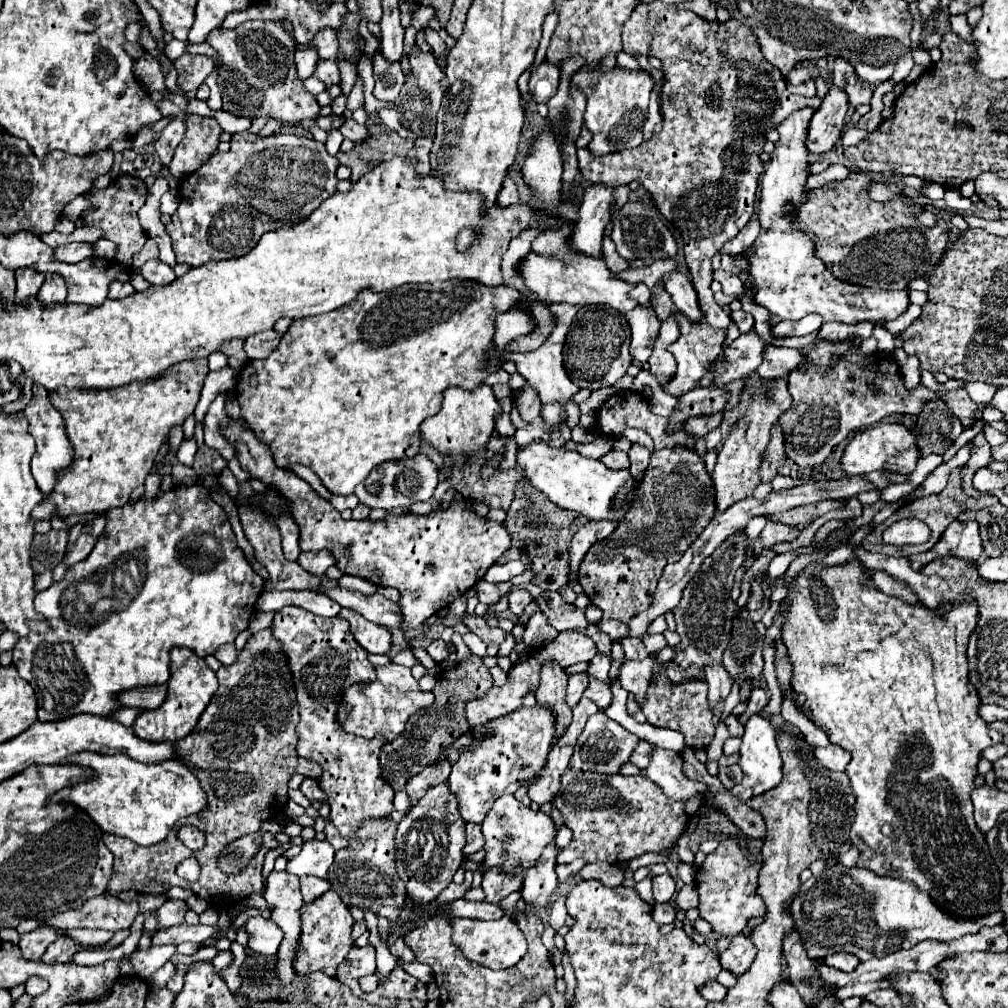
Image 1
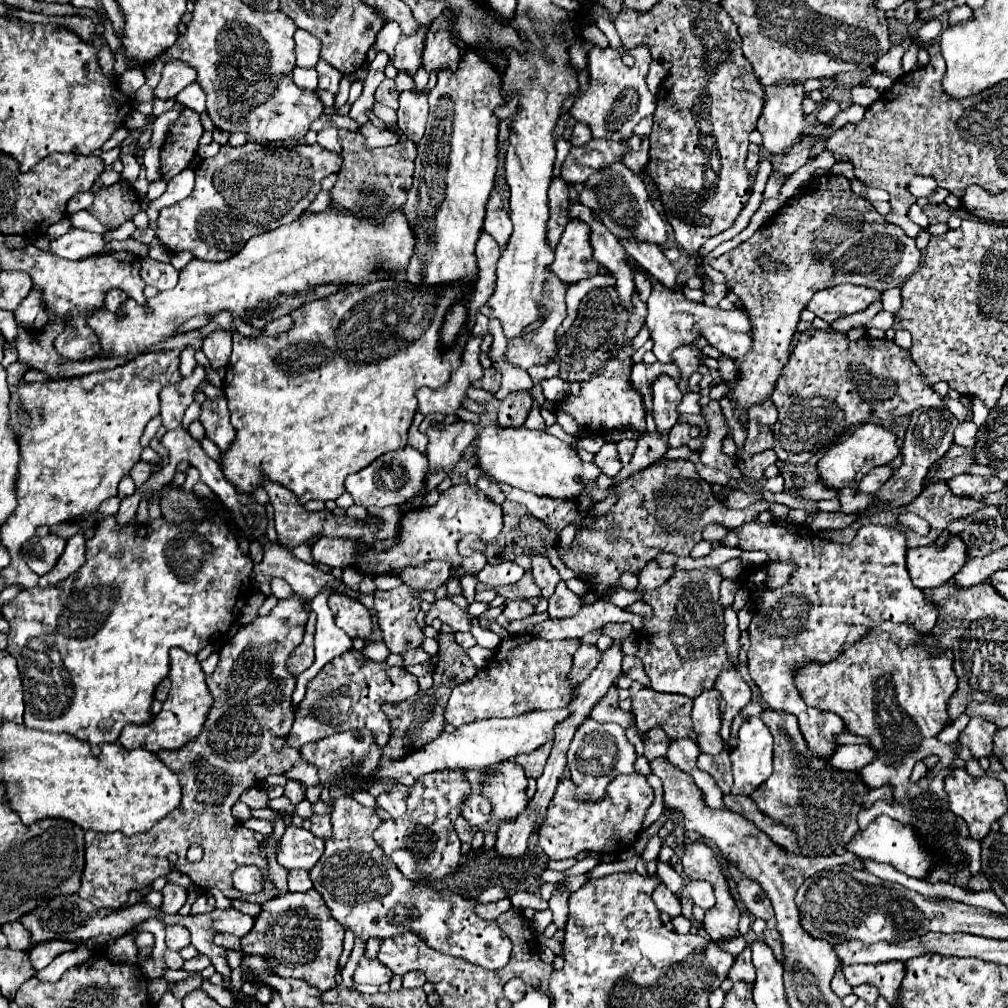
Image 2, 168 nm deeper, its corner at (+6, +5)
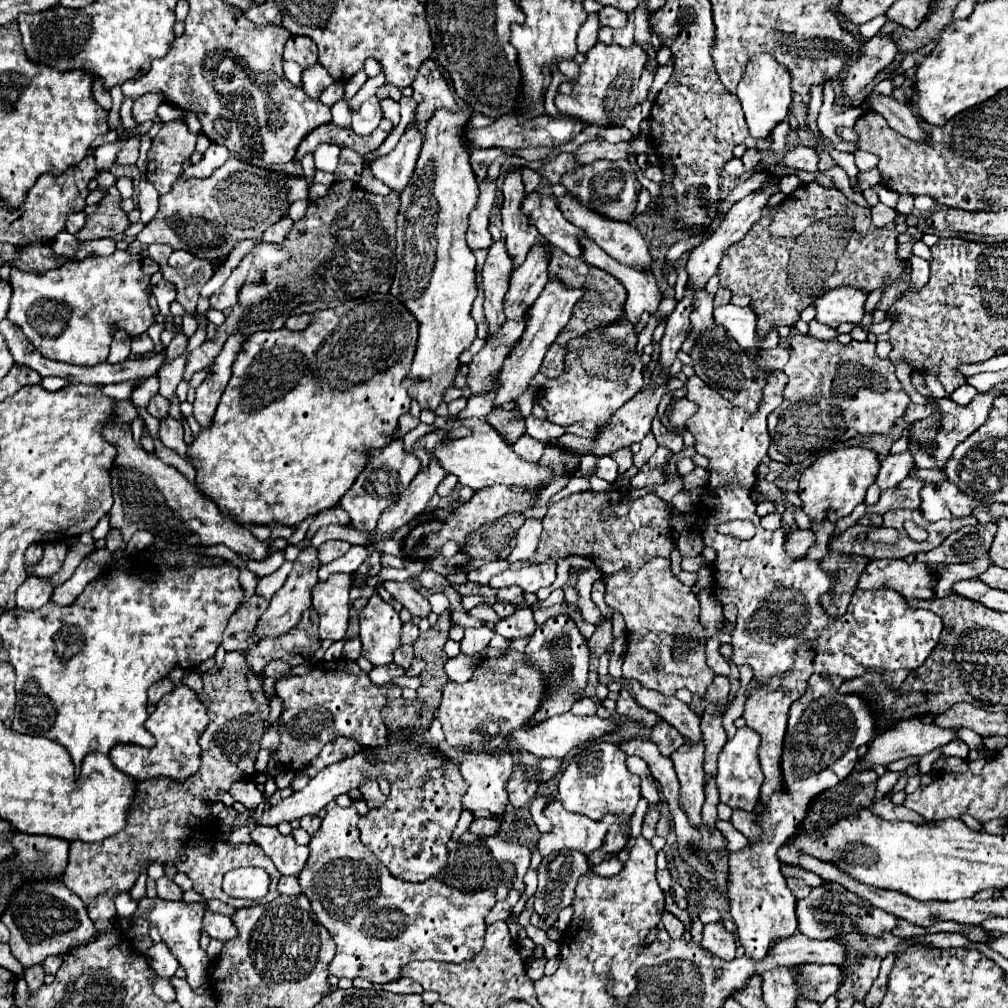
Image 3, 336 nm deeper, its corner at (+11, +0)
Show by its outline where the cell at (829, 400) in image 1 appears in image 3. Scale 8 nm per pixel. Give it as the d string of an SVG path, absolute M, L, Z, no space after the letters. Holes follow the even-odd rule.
M793 335L791 337L791 351L789 351L789 363L783 367L783 371L787 373L789 377L789 383L783 391L783 405L777 407L777 411L773 411L767 419L767 425L769 425L769 433L771 433L771 445L769 445L769 457L773 461L779 461L779 463L801 463L801 455L807 457L811 453L817 453L817 451L827 451L831 449L831 443L843 443L855 435L871 435L871 433L887 433L897 419L903 417L907 405L909 405L909 397L907 393L903 391L901 383L897 381L895 377L895 367L889 359L879 359L875 355L875 345L869 343L869 341L851 341L849 345L841 345L839 341L819 341L819 339L813 339L809 335Z

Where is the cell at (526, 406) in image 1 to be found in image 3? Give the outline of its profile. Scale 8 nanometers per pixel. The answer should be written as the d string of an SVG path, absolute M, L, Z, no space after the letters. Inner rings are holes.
M517 409L491 411L485 417L485 421L491 427L497 427L497 431L501 431L501 435L505 435L505 439L509 439L509 443L515 443L525 433L525 423L523 423L523 417L519 415Z

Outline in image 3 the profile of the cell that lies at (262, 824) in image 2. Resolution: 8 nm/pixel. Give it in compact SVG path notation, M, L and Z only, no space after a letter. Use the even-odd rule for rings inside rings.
M249 825L235 829L235 831L231 833L231 837L229 837L229 845L231 845L231 847L237 847L237 845L241 845L241 843L251 843L251 835L249 835L249 833L251 833Z

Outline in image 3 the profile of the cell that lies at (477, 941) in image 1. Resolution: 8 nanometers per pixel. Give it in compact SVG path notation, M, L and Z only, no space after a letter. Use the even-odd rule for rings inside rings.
M335 801L329 803L327 815L321 821L321 829L317 835L311 835L309 841L309 859L305 863L305 869L299 873L299 883L303 893L309 897L311 907L321 921L323 927L327 927L329 935L333 937L337 945L337 953L333 957L333 963L329 963L329 971L335 977L363 977L369 979L375 985L385 985L391 981L401 979L401 971L411 961L445 961L445 963L461 963L471 957L475 957L483 947L485 937L485 915L491 911L491 907L497 903L495 889L485 887L497 887L503 877L499 867L495 867L495 859L487 861L487 855L465 855L465 881L455 881L455 889L439 879L427 879L423 883L407 883L399 881L393 875L389 875L385 865L379 865L375 855L361 843L357 821L361 815L355 807L339 807ZM487 863L493 863L489 869L485 867L485 873L479 877L479 867Z

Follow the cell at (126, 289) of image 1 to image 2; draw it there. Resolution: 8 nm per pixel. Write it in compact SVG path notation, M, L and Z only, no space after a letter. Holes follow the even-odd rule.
M110 290L110 292L106 294L106 308L116 312L116 310L122 306L122 302L124 302L126 298L128 298L128 296L126 296L122 290Z

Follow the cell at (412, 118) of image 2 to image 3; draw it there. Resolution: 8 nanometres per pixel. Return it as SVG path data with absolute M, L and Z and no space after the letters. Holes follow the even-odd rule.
M409 125L407 131L403 133L401 141L397 143L397 147L389 155L377 157L371 163L373 175L379 181L383 181L391 191L401 193L403 187L413 177L417 155L421 151L421 143L423 143L421 133L417 131L415 125Z

